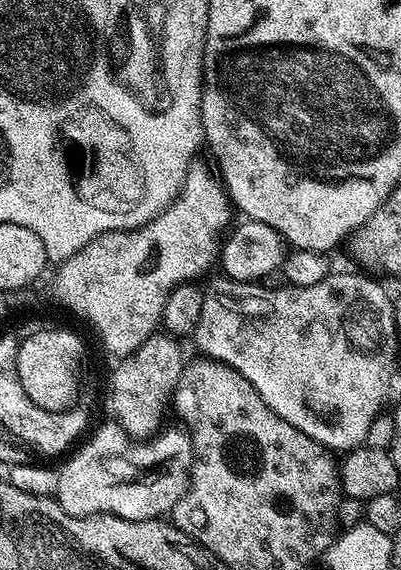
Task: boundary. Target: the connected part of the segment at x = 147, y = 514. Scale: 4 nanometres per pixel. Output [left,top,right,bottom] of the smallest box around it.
[54,453,184,521]

